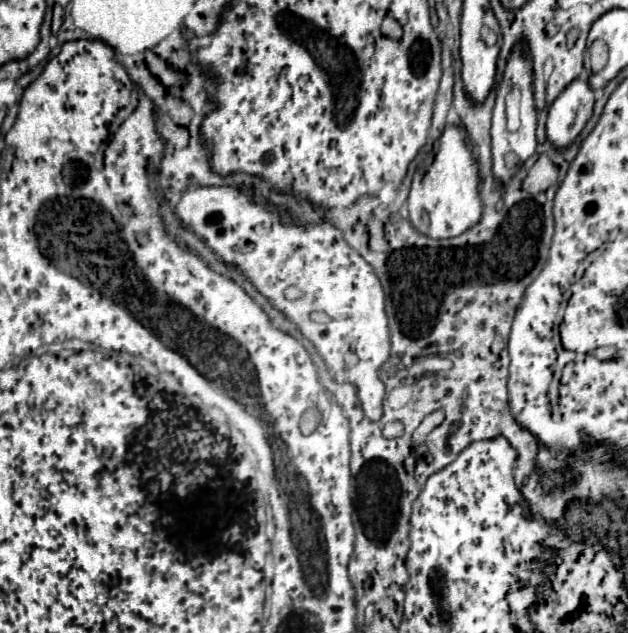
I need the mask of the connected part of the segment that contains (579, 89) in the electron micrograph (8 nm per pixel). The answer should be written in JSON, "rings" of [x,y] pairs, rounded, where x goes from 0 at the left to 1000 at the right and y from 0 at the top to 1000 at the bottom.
{"rings":[[[933,125],[911,128],[879,163],[869,191],[869,213],[882,235],[895,239],[917,223],[943,185],[946,147]]]}

